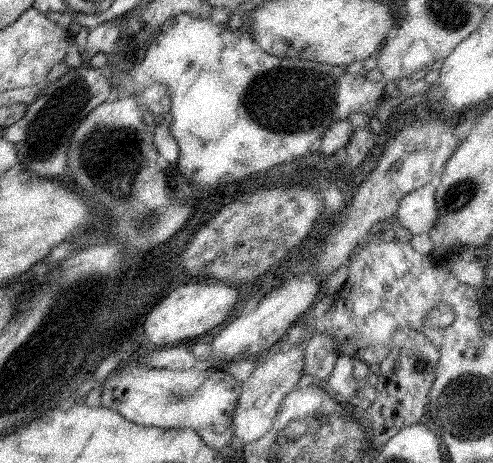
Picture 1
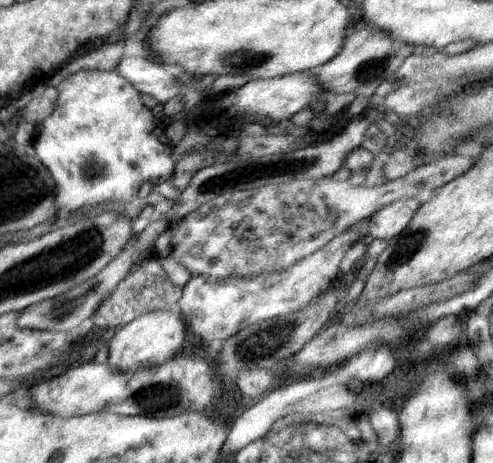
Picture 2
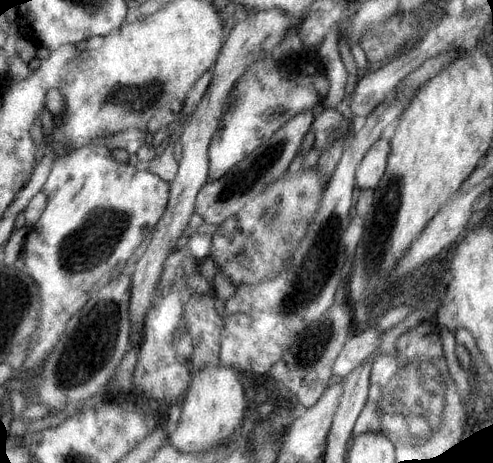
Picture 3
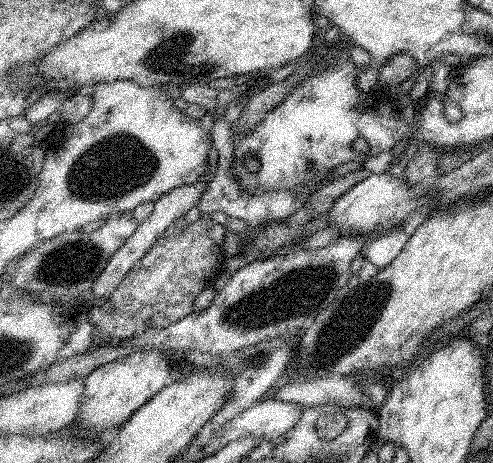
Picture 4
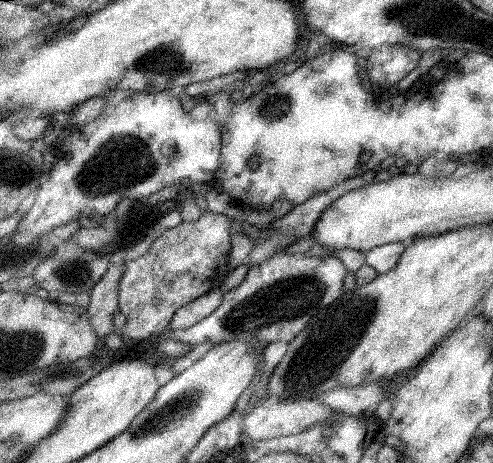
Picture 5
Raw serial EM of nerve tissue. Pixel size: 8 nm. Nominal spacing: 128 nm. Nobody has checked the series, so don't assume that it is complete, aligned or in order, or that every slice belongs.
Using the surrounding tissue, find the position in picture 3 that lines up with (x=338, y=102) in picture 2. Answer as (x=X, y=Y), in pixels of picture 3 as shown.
(x=269, y=80)

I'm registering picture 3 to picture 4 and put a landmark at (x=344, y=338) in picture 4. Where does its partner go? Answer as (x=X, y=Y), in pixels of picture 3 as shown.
(x=375, y=280)

